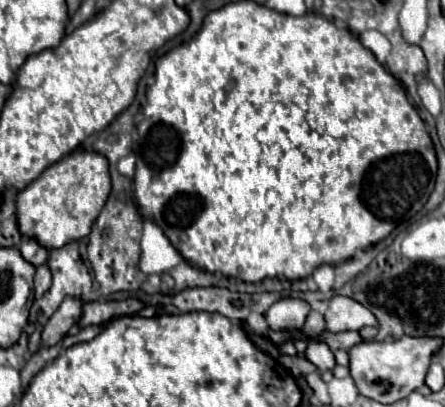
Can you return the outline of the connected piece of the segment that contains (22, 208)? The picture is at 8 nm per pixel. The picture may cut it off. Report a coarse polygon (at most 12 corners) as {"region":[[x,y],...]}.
{"region":[[73,151],[17,195],[21,233],[55,249],[91,231],[109,161]]}

